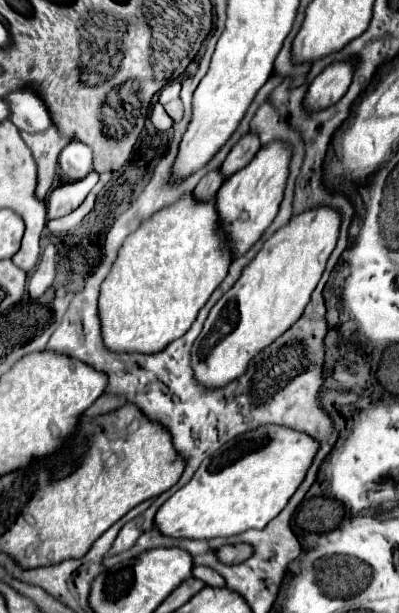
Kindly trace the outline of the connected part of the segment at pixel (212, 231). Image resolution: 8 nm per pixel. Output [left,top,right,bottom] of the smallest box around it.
[98,191,234,353]

